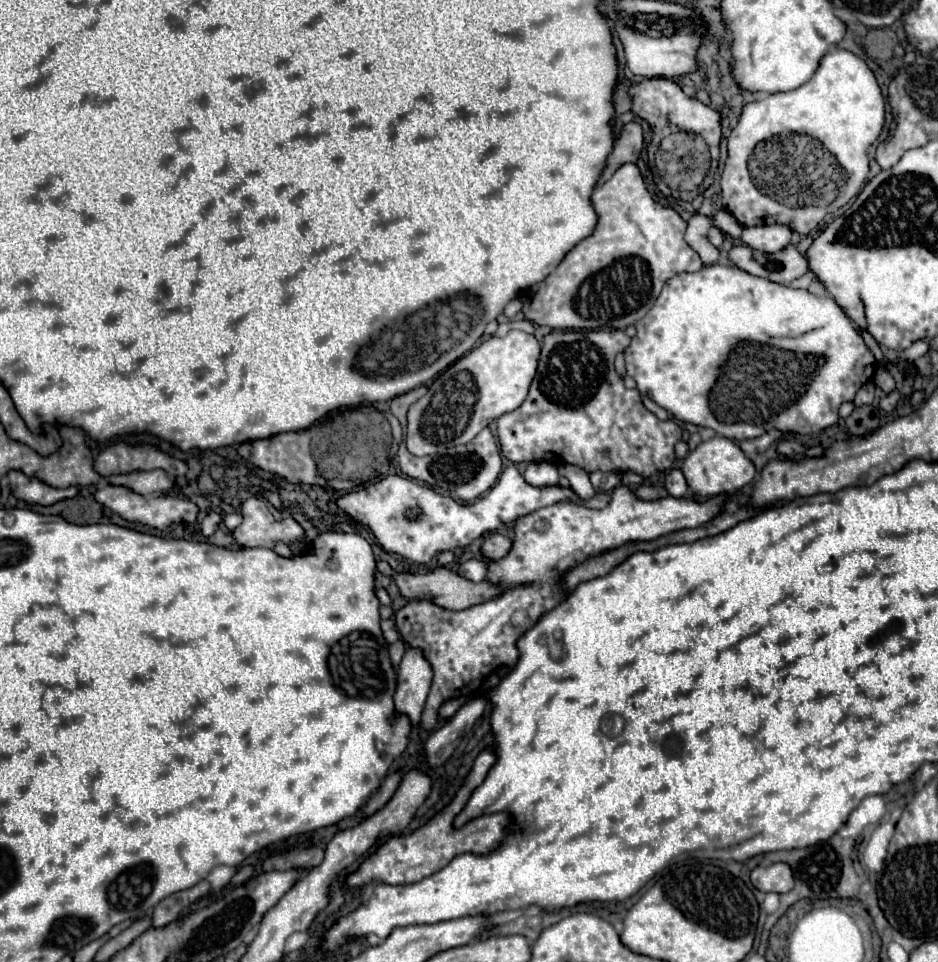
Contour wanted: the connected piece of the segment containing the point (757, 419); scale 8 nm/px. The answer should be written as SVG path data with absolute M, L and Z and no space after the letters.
M706 266L694 274L676 274L672 276L656 304L648 310L648 314L636 322L636 336L630 340L630 346L624 352L626 356L626 372L628 376L632 376L636 380L636 388L646 394L658 404L662 406L668 414L674 416L674 420L680 422L690 422L696 426L704 426L704 428L712 428L718 436L730 438L730 440L752 440L762 436L764 432L778 428L778 430L786 430L786 432L796 432L796 434L814 434L818 430L824 430L828 426L834 426L838 420L838 408L842 402L850 402L854 400L856 392L860 386L864 386L866 382L870 382L872 378L872 368L876 364L872 352L866 348L860 332L854 328L854 324L850 322L850 318L844 314L844 310L834 302L832 296L818 296L812 294L808 290L796 290L784 284L776 284L758 276L752 276L736 266Z

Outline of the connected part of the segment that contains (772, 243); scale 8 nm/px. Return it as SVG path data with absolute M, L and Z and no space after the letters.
M784 224L752 226L752 228L744 228L740 240L746 246L762 252L780 252L780 248L786 248L790 244L792 230Z

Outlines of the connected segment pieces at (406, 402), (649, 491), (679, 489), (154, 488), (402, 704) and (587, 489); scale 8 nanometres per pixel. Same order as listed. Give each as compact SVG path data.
M418 386L418 388L414 388L414 390L410 390L410 392L402 394L402 396L396 396L396 398L390 402L390 412L396 414L396 418L398 418L400 422L404 422L410 404L414 404L414 402L416 402L418 398L422 398L426 392L428 392L426 386Z
M642 484L642 486L638 486L638 488L634 490L634 494L636 494L636 498L640 498L640 500L658 500L658 498L664 498L664 496L666 496L666 490L664 490L664 488L656 488L656 486L646 486L646 484Z
M672 468L668 474L666 474L666 482L664 482L666 490L670 496L674 498L684 498L686 492L688 492L688 486L686 486L686 480L682 476L682 472L678 468Z
M164 470L118 474L112 478L106 478L106 482L114 486L124 486L136 494L156 494L156 492L166 492L172 488L172 480L166 476Z
M408 648L398 668L394 708L398 714L408 716L412 726L420 722L420 714L426 704L430 684L432 684L432 668L428 660L422 656L420 650Z
M560 464L558 466L558 474L560 476L566 476L570 480L570 488L574 490L574 494L580 498L580 500L590 500L596 490L592 488L590 484L590 478L588 478L588 472L584 472L582 468L578 466L572 466L572 464Z

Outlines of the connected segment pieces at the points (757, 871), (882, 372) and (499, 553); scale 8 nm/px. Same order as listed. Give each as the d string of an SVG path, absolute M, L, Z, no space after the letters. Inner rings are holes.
M770 864L770 866L758 866L750 874L750 882L760 890L760 892L788 892L794 886L792 870L788 864Z
M878 368L876 376L874 376L874 384L880 386L886 394L890 394L894 390L894 378L890 376L890 372L886 368Z
M490 534L486 536L486 540L482 542L480 546L480 554L486 558L486 560L500 560L508 554L512 546L512 540L504 534Z

